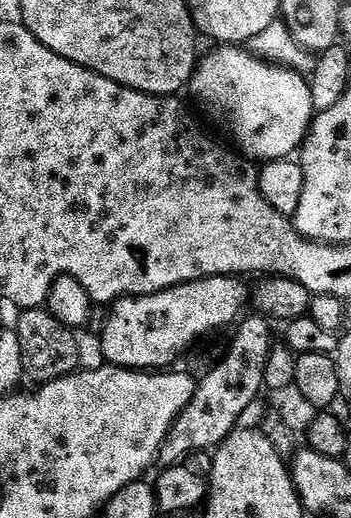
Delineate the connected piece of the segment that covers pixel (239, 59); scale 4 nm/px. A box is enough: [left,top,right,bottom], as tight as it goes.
[189,47,317,163]

